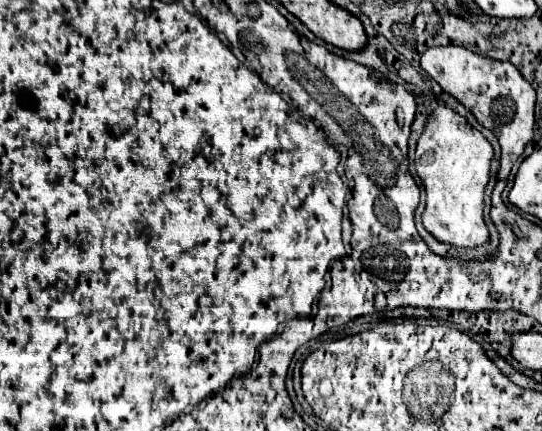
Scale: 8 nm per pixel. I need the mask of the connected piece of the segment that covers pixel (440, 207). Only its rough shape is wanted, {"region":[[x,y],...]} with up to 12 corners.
{"region":[[433,109],[417,141],[421,219],[439,241],[489,239],[493,147],[463,115]]}

